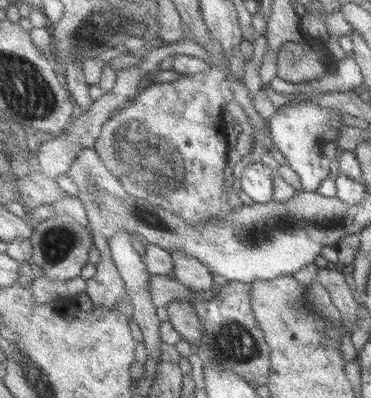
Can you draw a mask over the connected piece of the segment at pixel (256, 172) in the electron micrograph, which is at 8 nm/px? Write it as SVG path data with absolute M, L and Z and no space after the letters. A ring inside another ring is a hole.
M257 160L246 165L237 185L254 203L266 204L273 201L274 177L277 175L275 165L265 165Z

